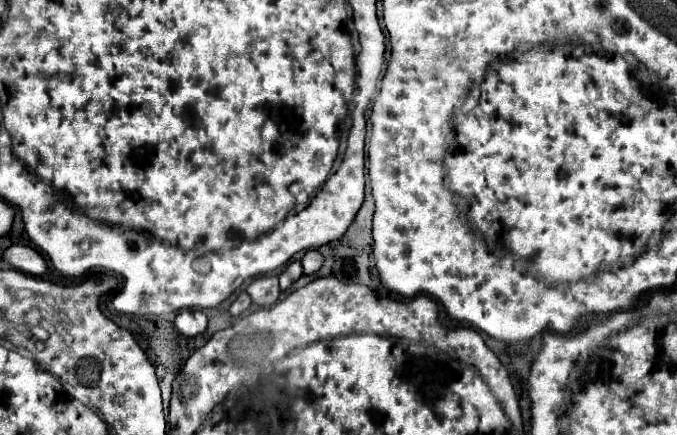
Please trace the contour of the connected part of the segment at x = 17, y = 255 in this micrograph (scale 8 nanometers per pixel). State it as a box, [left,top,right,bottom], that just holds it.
[4,245,46,275]

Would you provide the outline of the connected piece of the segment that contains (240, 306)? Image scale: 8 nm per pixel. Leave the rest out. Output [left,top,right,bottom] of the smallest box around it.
[230,293,250,317]

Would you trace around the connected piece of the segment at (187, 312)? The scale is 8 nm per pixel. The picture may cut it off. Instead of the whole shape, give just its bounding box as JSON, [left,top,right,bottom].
[174,309,206,337]

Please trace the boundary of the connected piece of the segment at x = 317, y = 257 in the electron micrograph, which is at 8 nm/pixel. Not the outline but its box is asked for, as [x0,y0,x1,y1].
[302,251,324,275]

